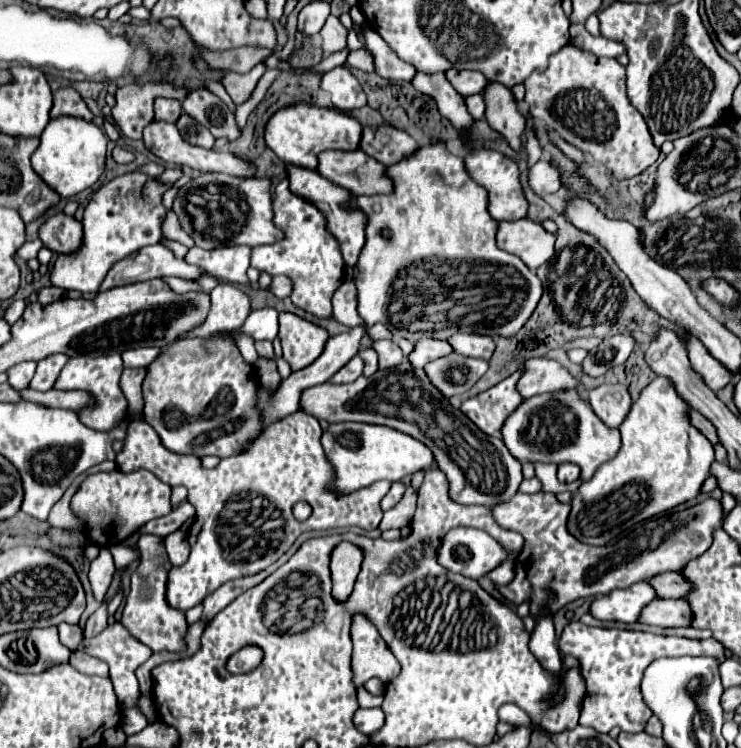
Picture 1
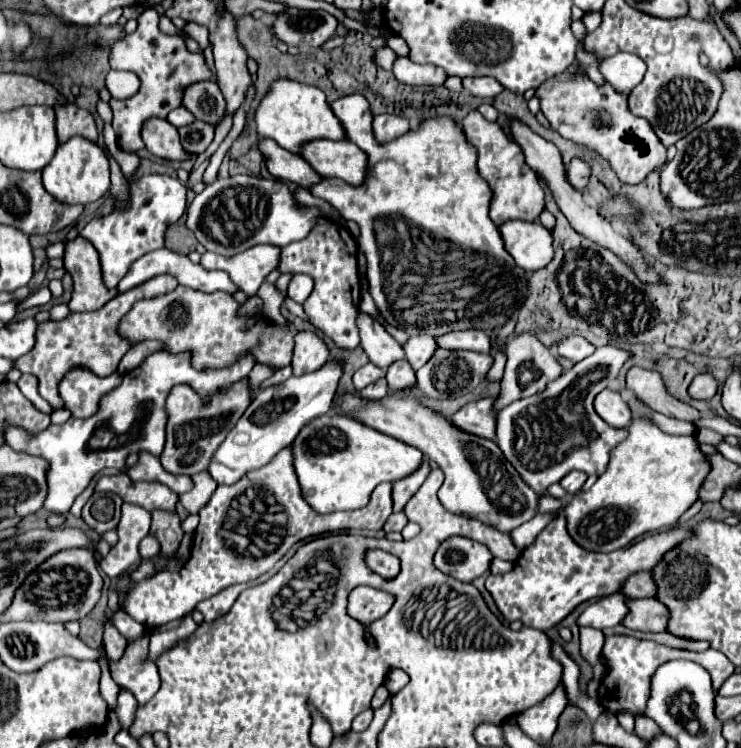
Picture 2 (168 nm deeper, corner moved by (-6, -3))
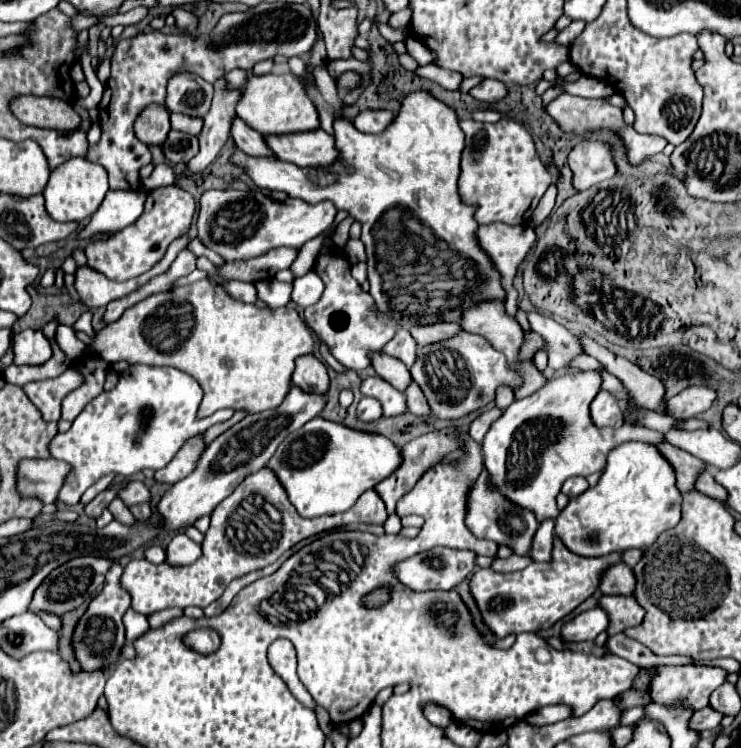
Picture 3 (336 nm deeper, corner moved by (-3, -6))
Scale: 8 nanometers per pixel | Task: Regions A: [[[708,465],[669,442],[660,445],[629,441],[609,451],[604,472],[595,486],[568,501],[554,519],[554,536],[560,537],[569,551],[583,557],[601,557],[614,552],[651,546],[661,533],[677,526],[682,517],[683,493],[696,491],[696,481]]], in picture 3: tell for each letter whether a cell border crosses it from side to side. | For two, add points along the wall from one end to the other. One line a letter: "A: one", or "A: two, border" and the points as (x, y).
A: two, border (655, 446), (672, 465), (676, 487), (682, 494)

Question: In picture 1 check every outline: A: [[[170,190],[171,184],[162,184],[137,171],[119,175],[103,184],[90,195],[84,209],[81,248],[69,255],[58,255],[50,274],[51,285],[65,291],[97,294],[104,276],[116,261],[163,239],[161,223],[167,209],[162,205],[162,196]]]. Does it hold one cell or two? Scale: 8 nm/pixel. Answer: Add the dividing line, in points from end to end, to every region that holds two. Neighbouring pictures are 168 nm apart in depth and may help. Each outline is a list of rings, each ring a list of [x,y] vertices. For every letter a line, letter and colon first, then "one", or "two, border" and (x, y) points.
A: one

